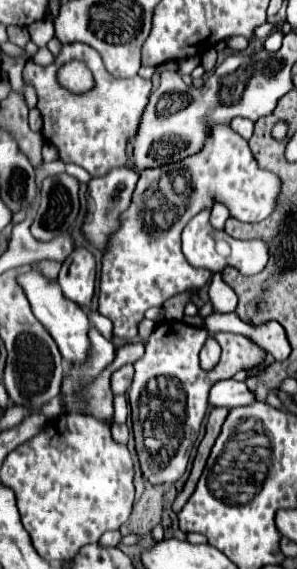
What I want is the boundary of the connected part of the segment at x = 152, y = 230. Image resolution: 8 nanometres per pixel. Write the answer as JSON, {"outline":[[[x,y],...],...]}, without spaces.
{"outline":[[[213,127],[209,131],[203,151],[191,159],[139,171],[139,181],[133,191],[133,203],[129,205],[129,211],[121,215],[121,227],[113,231],[113,235],[109,237],[109,247],[105,247],[101,261],[103,267],[101,267],[97,311],[107,319],[111,319],[113,337],[133,341],[139,335],[139,323],[145,319],[145,311],[149,307],[159,307],[167,299],[185,289],[201,289],[211,279],[209,269],[191,267],[185,255],[181,253],[179,237],[189,219],[193,219],[203,207],[211,207],[213,199],[217,197],[229,207],[231,217],[249,223],[263,221],[273,211],[277,193],[279,193],[279,177],[257,167],[257,161],[249,149],[249,141],[237,135],[231,127]]]}

